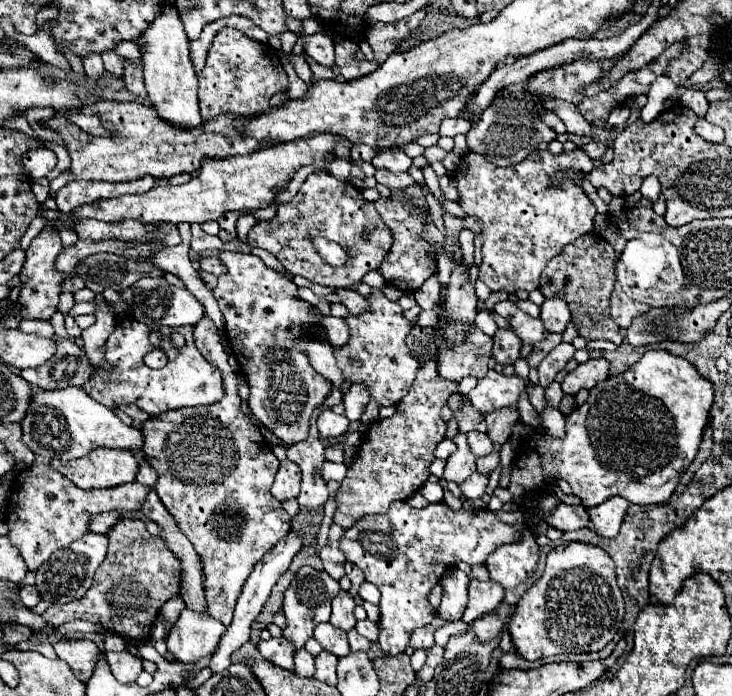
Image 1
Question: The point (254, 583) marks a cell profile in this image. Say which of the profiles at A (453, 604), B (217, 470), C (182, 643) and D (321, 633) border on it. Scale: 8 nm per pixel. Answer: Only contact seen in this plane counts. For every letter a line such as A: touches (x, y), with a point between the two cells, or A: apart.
A: apart
B: touches (250, 573)
C: touches (218, 640)
D: apart

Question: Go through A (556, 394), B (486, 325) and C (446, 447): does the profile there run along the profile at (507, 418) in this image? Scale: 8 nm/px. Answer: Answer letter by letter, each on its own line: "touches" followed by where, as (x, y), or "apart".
A: apart
B: apart
C: apart

